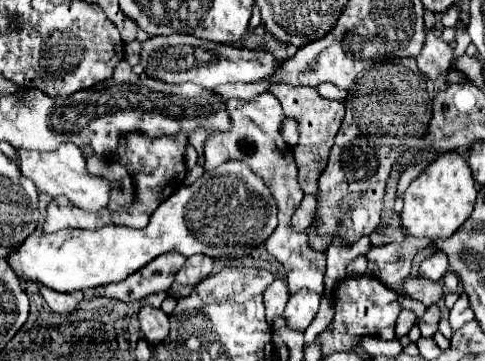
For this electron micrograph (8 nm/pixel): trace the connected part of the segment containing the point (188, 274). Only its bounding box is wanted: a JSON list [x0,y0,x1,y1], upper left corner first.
[175,253,213,285]

